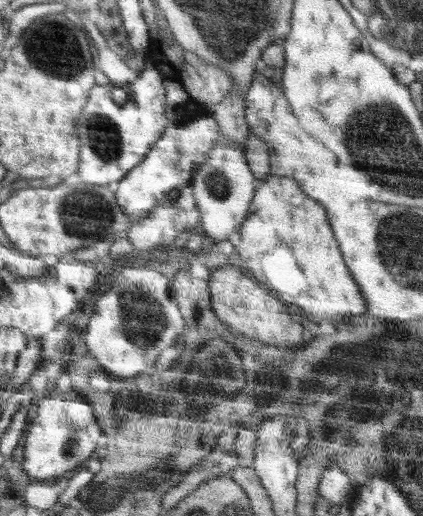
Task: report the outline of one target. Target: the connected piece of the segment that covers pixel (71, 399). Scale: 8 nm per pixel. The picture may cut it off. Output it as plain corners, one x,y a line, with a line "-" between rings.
52,393
46,399
40,399
36,409
36,418
29,421
29,428
24,434
24,459
22,467
26,475
34,479
52,479
60,477
68,471
78,469
84,461
96,451
96,443
102,435
101,427
96,425
92,405
82,395
68,393

